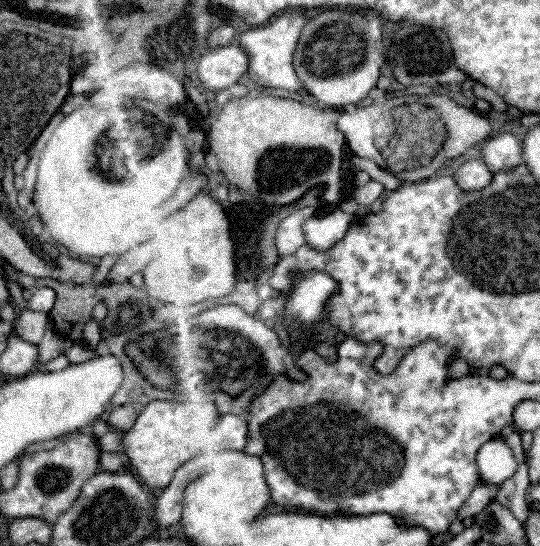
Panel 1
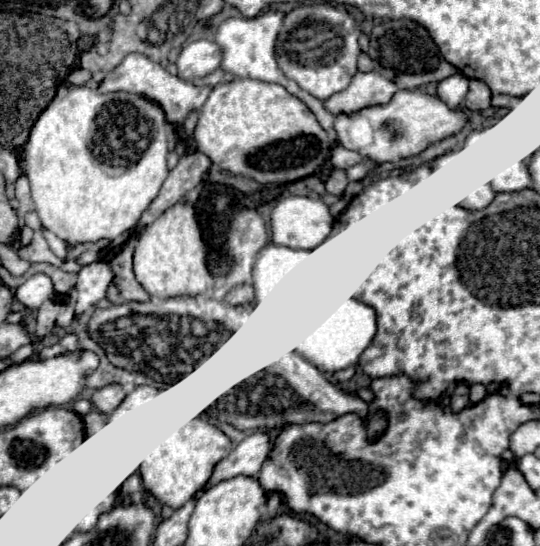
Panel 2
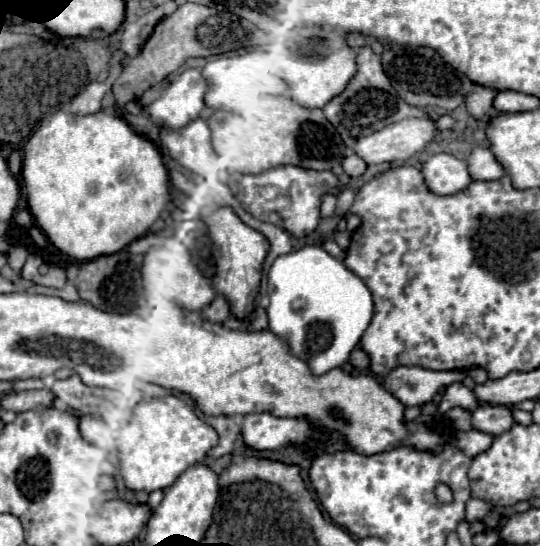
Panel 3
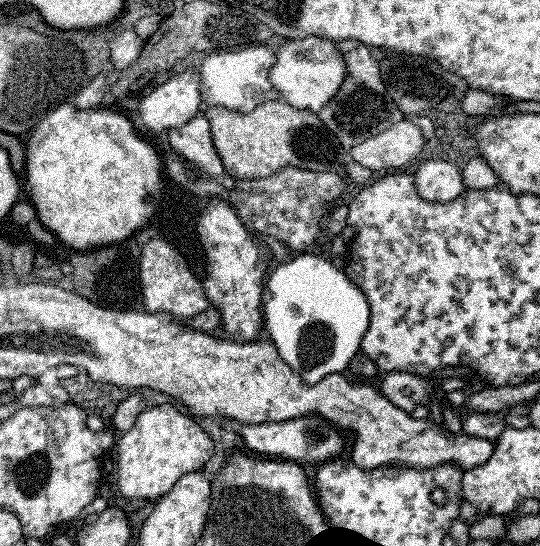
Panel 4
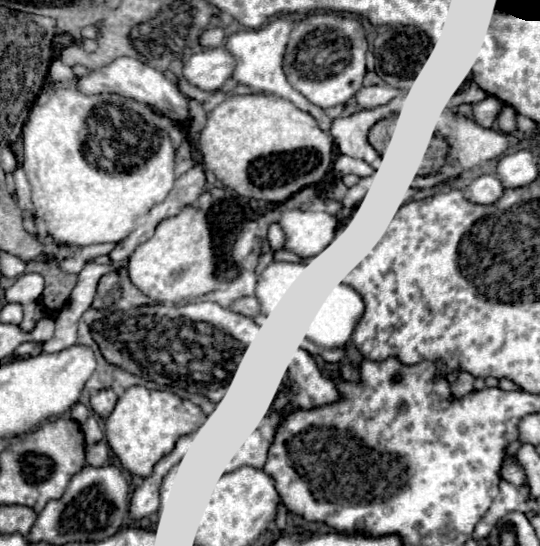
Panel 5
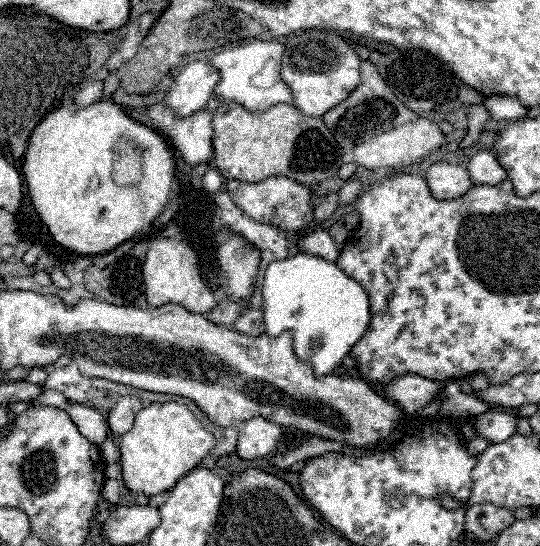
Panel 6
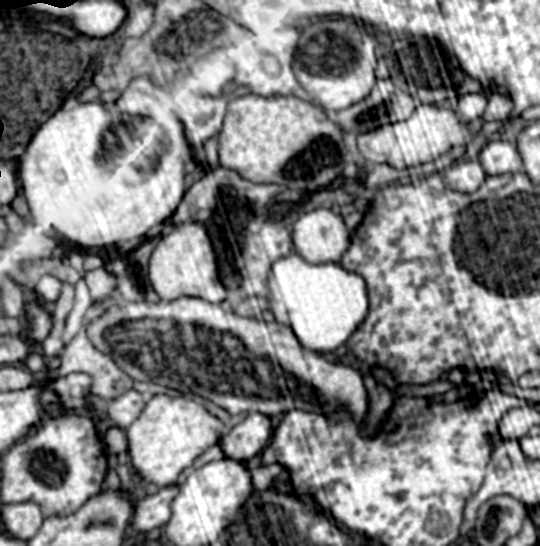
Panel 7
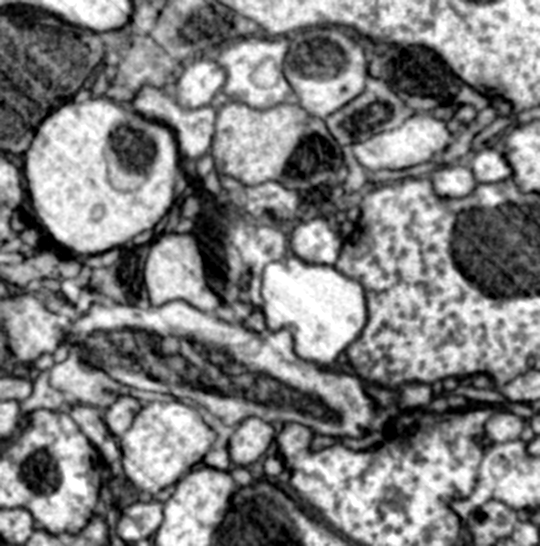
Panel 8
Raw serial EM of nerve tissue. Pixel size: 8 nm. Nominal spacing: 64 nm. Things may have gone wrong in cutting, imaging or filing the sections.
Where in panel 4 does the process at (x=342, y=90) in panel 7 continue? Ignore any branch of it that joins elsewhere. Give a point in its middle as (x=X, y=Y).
(x=309, y=72)

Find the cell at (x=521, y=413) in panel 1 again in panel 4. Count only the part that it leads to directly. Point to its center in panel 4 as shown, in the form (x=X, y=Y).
(x=486, y=426)

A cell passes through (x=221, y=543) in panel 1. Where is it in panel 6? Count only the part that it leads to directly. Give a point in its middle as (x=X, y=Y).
(x=187, y=518)

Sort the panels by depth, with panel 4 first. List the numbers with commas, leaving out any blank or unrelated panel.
4, 3, 6, 8, 7, 2, 5, 1

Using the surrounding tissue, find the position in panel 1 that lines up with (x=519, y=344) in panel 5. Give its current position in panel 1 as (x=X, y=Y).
(x=514, y=336)

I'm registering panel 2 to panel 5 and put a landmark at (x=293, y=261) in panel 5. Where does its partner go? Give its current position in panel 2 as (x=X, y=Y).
(x=292, y=249)

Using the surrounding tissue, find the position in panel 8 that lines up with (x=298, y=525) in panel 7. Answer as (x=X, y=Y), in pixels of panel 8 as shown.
(x=292, y=530)

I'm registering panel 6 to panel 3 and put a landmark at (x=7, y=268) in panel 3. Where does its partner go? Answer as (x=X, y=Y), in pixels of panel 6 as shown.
(x=9, y=262)

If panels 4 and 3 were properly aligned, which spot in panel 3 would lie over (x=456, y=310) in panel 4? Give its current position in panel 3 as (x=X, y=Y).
(x=458, y=304)

